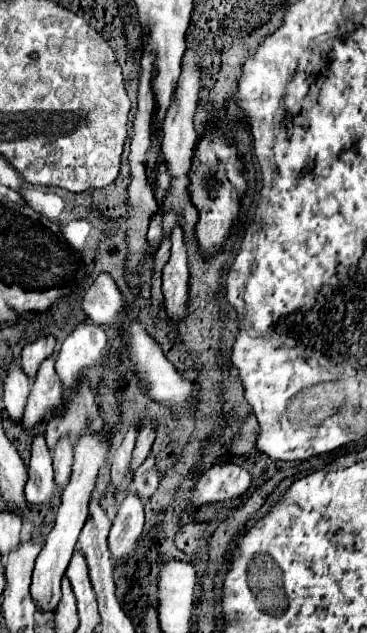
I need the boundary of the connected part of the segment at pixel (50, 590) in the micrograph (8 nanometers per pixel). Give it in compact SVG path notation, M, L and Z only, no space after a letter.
M86 430L76 446L74 446L74 468L72 468L72 478L70 478L70 484L62 490L62 504L60 508L56 510L56 522L54 522L54 528L52 532L48 534L46 538L46 544L44 548L40 550L38 558L36 558L36 566L34 566L34 574L32 574L32 586L30 586L30 592L32 592L32 600L36 604L36 608L40 612L54 612L60 598L62 598L62 592L60 592L60 580L70 564L70 558L74 554L74 546L78 542L78 536L80 536L80 530L88 518L88 500L90 500L90 494L94 492L94 484L96 484L96 478L98 478L98 472L100 468L108 462L106 456L108 456L108 440L98 436L98 434L92 434L90 430Z

